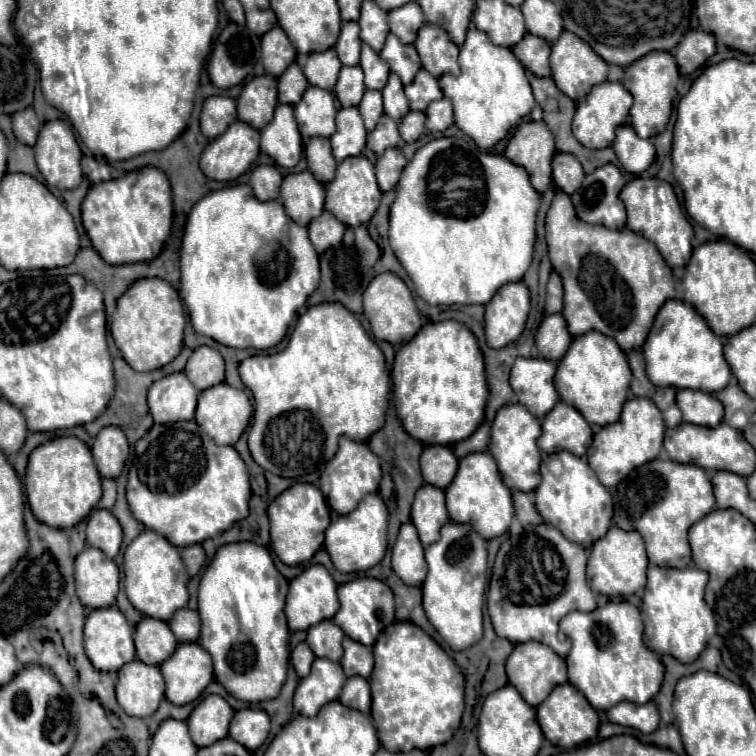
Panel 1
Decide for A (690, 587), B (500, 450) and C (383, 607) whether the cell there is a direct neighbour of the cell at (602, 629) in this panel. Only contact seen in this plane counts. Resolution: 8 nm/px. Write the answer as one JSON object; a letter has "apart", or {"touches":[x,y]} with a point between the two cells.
{"A":{"touches":[649,648]},"B":"apart","C":"apart"}

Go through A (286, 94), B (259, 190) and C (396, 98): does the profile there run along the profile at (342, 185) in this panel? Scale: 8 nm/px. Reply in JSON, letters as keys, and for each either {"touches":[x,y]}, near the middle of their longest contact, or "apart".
{"A":"apart","B":"apart","C":"apart"}

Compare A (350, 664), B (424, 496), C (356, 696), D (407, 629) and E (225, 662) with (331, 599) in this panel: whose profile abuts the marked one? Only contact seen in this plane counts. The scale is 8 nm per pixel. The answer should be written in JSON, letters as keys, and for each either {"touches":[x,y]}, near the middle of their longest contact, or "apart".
{"A":"apart","B":"apart","C":"apart","D":"apart","E":{"touches":[284,607]}}

